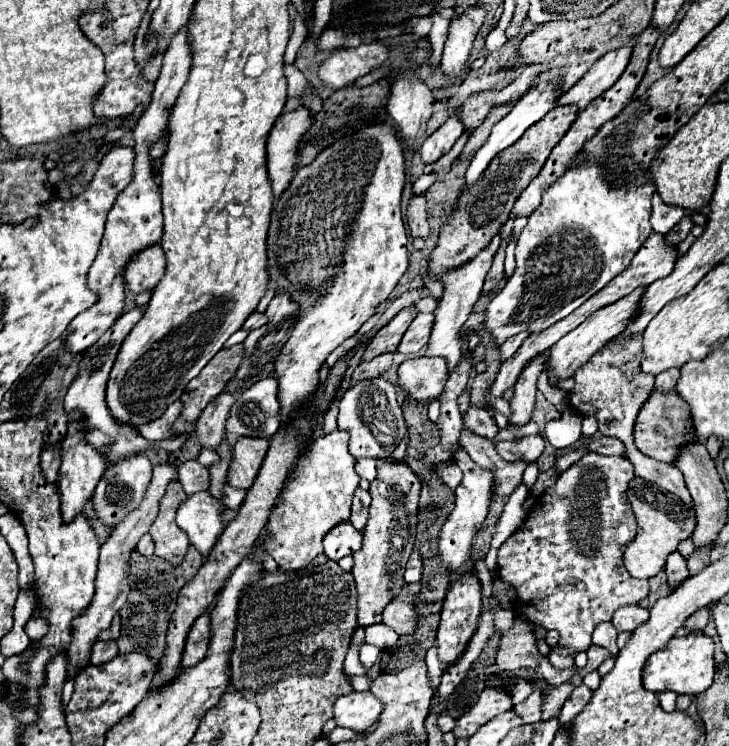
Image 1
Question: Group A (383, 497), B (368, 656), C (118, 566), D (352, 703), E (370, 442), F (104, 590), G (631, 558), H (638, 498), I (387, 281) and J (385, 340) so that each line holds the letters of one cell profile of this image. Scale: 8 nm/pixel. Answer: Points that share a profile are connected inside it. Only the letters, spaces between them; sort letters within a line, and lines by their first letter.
A
B
C F
D
E
G H
I
J

